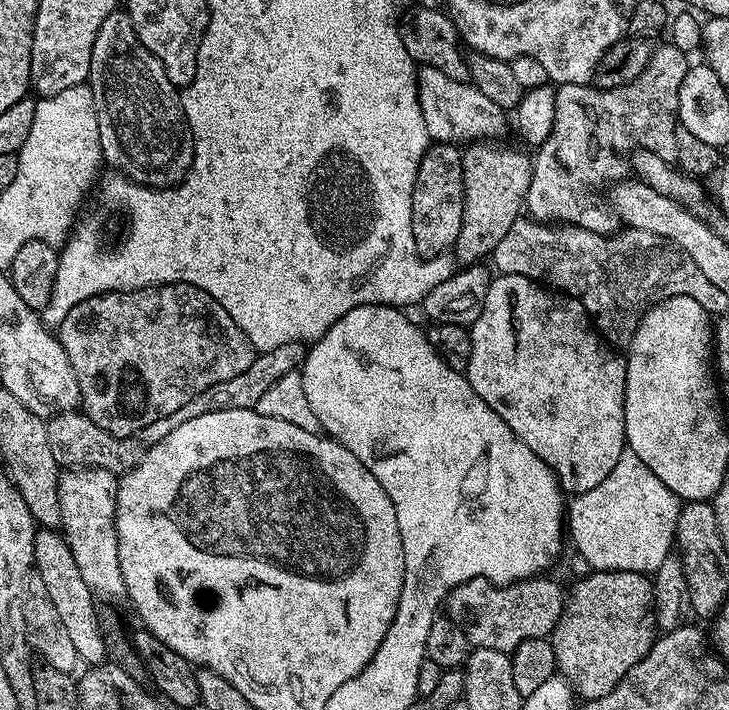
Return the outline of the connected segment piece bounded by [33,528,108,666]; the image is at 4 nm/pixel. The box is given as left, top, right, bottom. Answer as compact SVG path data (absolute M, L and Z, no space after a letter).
M40 528L34 538L34 572L41 576L43 584L47 587L51 601L58 610L62 623L70 634L77 658L88 666L105 663L108 648L104 645L106 635L101 627L101 613L96 613L97 597L86 586L82 578L82 570L78 570L78 562L74 562L74 554L70 554L68 541L59 531L50 528Z

